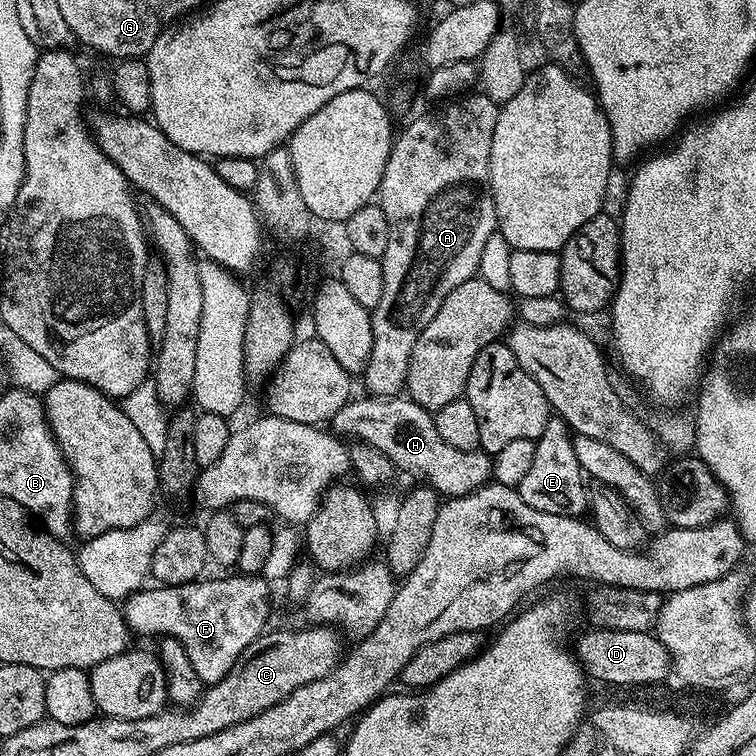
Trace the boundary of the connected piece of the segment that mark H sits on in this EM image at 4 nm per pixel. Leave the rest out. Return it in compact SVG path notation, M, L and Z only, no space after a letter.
M364 394L361 400L356 399L349 399L348 404L342 406L342 410L338 410L338 414L334 414L334 418L330 422L331 431L340 438L356 436L352 438L359 443L374 446L374 450L378 450L386 458L390 458L390 462L401 473L405 472L406 475L413 476L416 479L413 481L435 489L441 497L451 498L470 494L493 479L493 457L489 453L483 450L458 450L457 447L450 446L450 443L438 434L433 413L415 404L407 395L386 397Z

